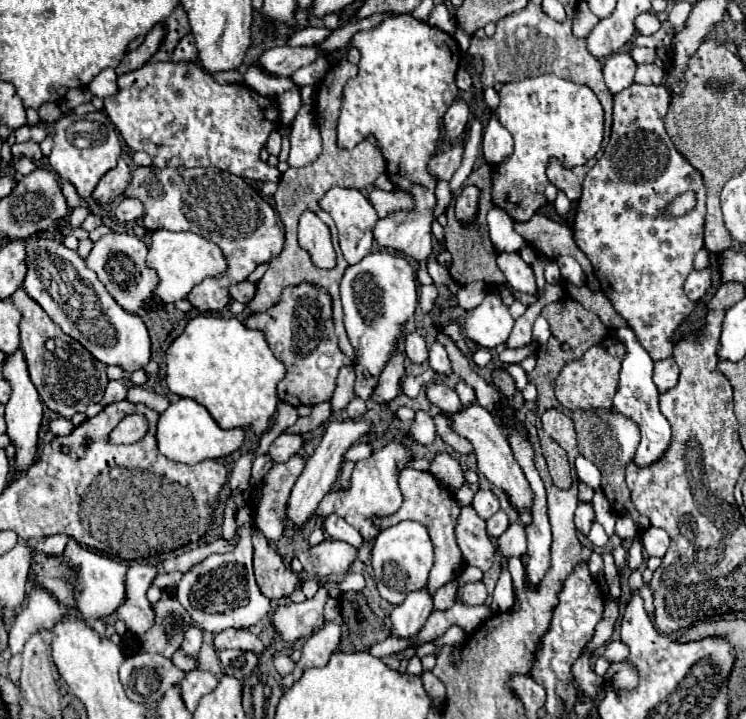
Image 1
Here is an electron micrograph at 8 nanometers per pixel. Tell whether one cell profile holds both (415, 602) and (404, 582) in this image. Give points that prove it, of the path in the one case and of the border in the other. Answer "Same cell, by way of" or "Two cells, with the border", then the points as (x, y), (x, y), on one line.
Two cells, with the border (395, 606), (401, 605), (410, 593), (420, 592), (422, 589), (427, 588)

